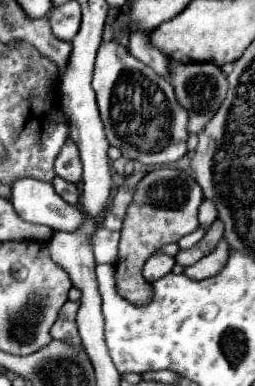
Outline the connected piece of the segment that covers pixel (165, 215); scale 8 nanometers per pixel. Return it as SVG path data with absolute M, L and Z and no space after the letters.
M155 169L147 173L133 193L133 203L129 205L119 243L119 261L115 267L117 291L123 299L145 305L151 299L147 281L141 275L145 261L167 243L175 243L181 237L193 233L199 227L198 210L203 201L203 193L195 181L189 183L165 183L165 169Z

